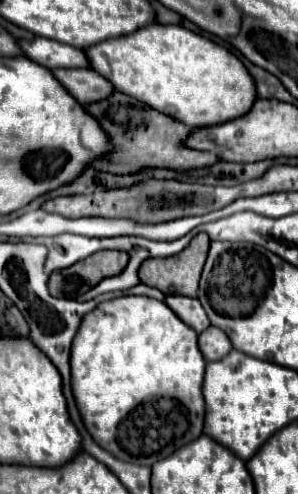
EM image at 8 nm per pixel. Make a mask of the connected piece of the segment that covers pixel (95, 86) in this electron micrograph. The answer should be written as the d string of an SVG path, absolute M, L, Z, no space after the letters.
M53 69L53 75L81 105L103 101L115 91L115 87L93 69Z

